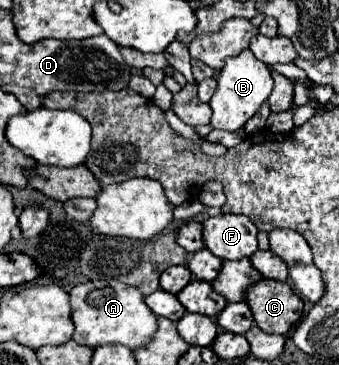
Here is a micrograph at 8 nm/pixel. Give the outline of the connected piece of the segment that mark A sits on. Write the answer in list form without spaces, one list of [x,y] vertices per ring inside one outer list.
[[[100,279],[76,285],[70,291],[70,305],[72,321],[76,325],[72,339],[80,345],[98,347],[120,343],[130,349],[138,349],[140,345],[148,345],[148,341],[152,341],[152,335],[156,333],[156,315],[148,309],[148,305],[144,305],[144,295],[140,293],[140,289],[124,285],[116,279]]]

